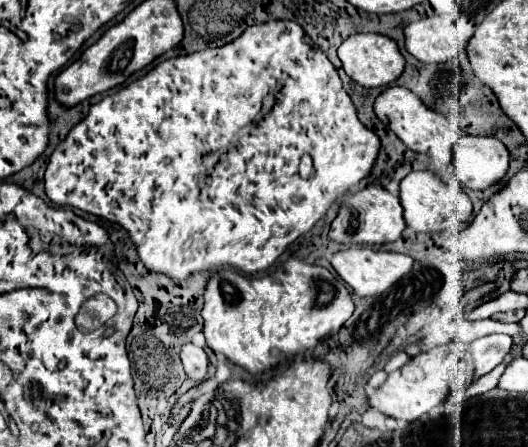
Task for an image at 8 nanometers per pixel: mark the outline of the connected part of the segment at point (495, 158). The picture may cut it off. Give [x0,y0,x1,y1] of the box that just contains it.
[453,136,509,190]

